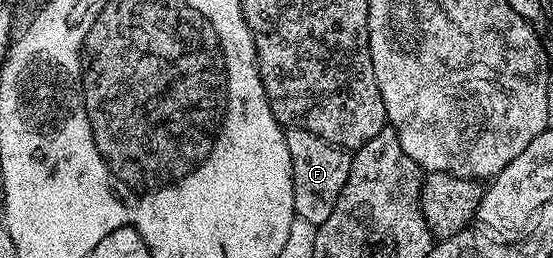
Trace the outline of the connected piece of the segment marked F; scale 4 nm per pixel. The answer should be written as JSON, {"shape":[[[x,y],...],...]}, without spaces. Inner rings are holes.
{"shape":[[[284,129],[284,138],[286,151],[290,151],[296,216],[318,227],[326,223],[326,219],[330,219],[334,203],[338,203],[338,195],[342,195],[342,187],[346,187],[352,153],[338,145],[331,145],[318,135],[310,135],[310,131],[301,129]]]}

